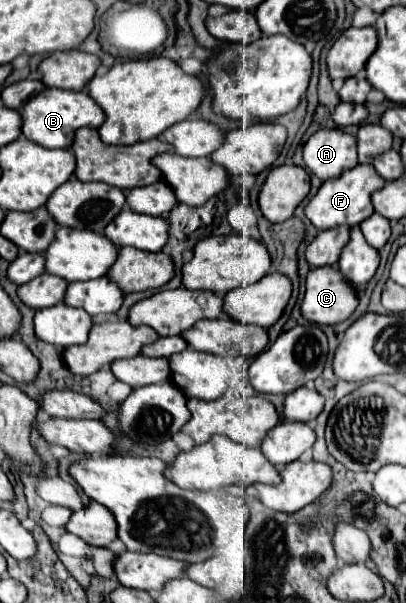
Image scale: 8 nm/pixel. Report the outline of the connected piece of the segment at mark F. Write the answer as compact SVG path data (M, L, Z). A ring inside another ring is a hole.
M356 165L352 169L344 169L340 173L340 177L334 177L330 181L322 183L318 193L310 199L304 213L318 231L326 231L326 229L332 229L338 225L350 225L350 227L358 225L374 213L370 197L374 191L382 189L384 183L386 181L376 173L374 165Z

